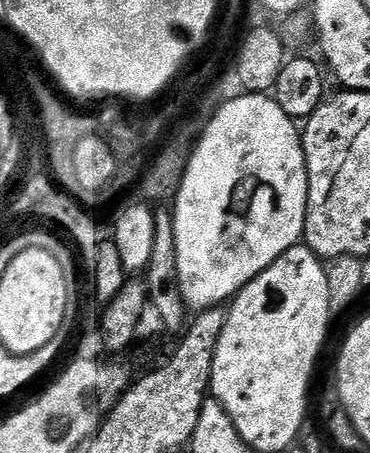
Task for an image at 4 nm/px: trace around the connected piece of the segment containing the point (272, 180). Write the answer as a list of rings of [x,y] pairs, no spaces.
[[[245,92],[239,96],[225,100],[208,118],[171,210],[180,293],[185,306],[193,305],[196,311],[231,302],[270,263],[290,251],[290,247],[301,244],[304,235],[308,172],[301,130],[272,95]]]

